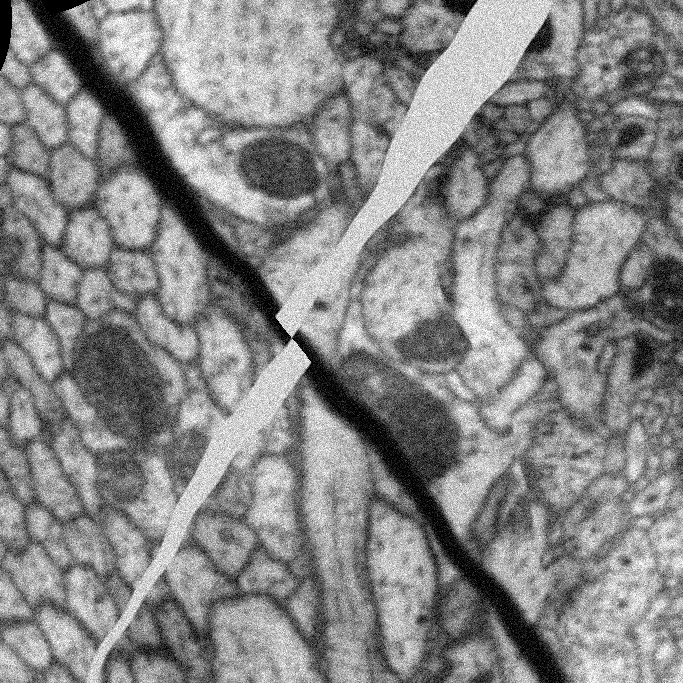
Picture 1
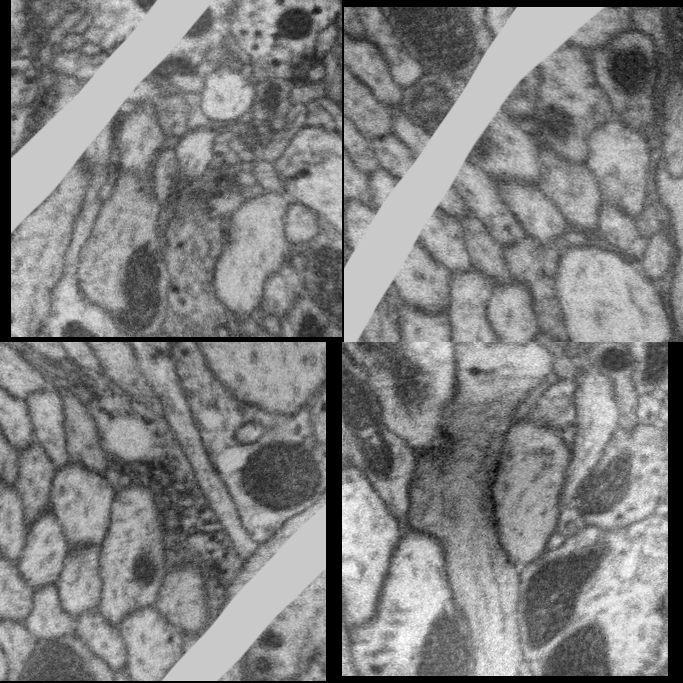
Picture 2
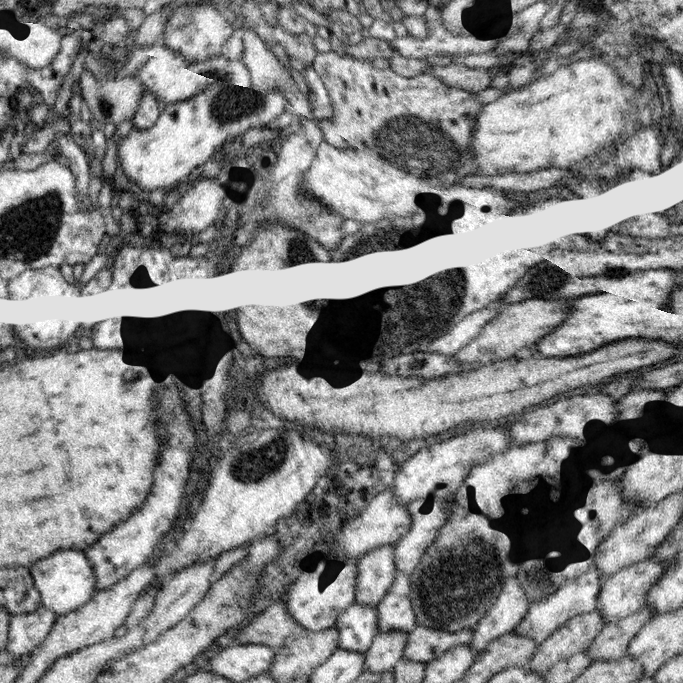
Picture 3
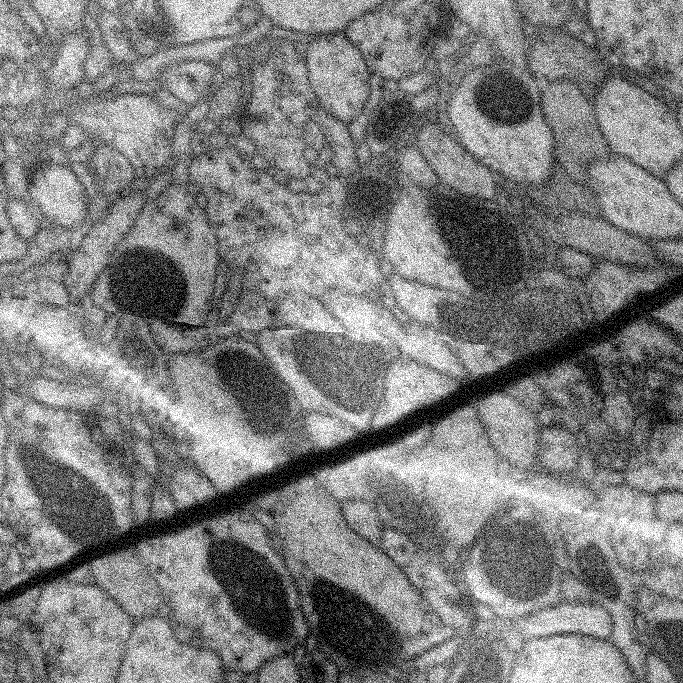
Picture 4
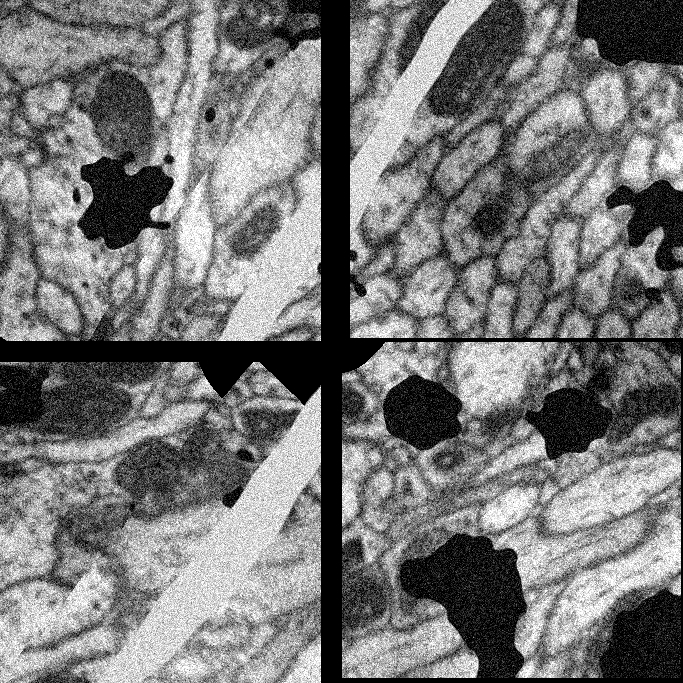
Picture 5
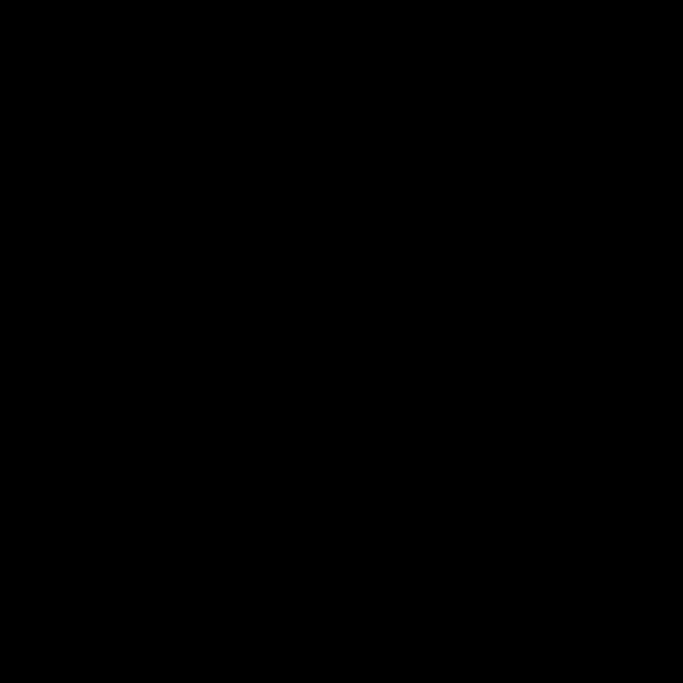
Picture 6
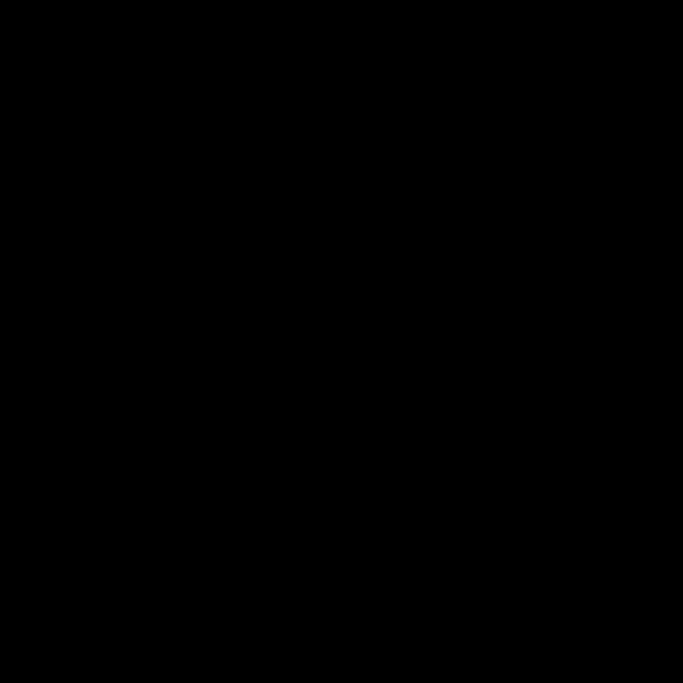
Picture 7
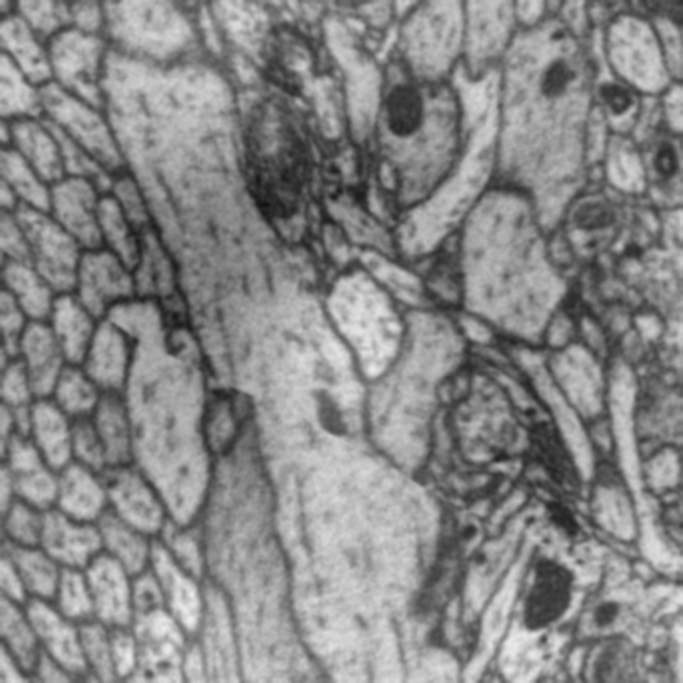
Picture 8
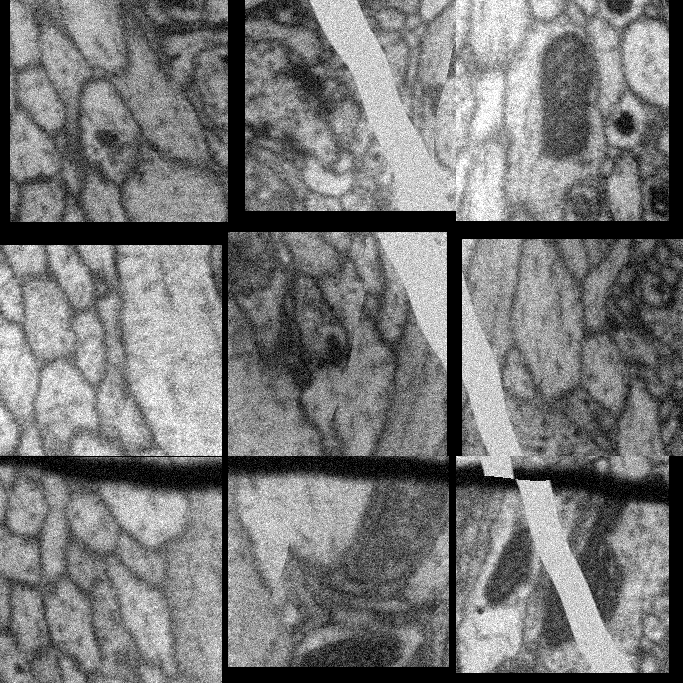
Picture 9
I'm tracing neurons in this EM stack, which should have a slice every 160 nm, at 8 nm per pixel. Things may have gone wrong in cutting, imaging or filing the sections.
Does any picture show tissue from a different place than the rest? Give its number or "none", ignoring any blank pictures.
4

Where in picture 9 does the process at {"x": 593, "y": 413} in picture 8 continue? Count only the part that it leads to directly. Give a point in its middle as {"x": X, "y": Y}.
{"x": 607, "y": 378}

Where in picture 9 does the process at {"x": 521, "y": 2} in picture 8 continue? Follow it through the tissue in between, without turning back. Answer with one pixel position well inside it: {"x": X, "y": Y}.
{"x": 546, "y": 0}

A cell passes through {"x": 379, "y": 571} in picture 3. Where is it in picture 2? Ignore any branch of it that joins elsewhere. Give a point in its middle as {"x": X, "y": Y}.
{"x": 81, "y": 589}

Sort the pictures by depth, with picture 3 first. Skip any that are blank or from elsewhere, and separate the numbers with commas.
3, 1, 2, 5, 9, 8

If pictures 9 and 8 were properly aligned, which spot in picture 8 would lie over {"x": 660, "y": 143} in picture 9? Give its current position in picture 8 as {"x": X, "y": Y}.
{"x": 655, "y": 148}

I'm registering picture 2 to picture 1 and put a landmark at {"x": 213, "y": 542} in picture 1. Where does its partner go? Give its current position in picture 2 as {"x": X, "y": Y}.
{"x": 566, "y": 219}

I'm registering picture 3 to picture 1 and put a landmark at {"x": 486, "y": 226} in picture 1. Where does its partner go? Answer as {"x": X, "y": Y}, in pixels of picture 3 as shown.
{"x": 208, "y": 192}

